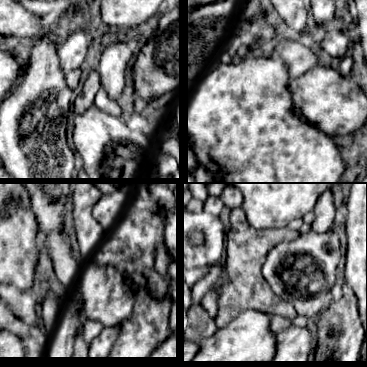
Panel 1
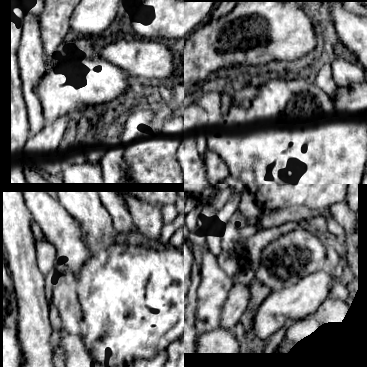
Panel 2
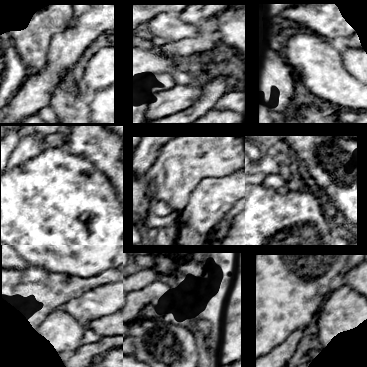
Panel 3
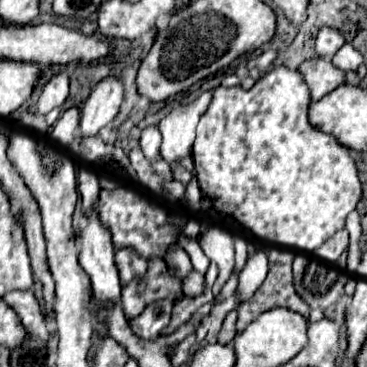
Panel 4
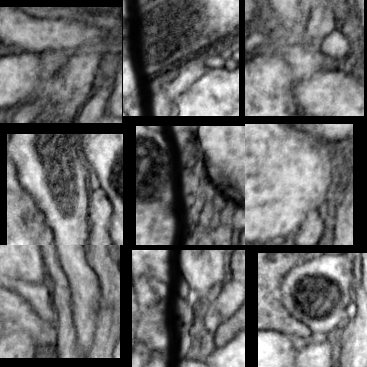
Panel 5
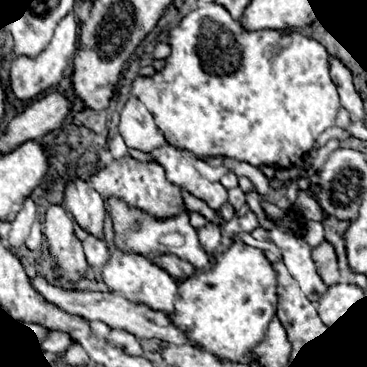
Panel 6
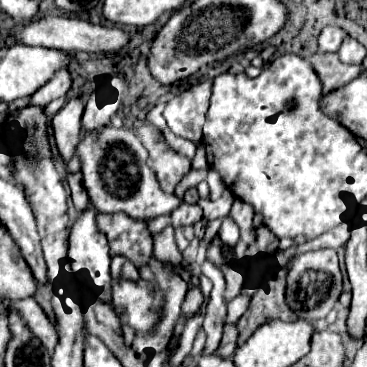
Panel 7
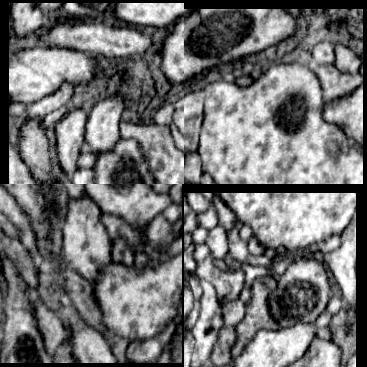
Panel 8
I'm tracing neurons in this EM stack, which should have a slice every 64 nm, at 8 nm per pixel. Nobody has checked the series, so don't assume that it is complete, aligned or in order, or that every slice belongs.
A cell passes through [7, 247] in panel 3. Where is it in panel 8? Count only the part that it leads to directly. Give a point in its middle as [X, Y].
[145, 352]

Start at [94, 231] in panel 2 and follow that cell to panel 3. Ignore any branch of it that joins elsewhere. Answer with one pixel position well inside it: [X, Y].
[107, 110]

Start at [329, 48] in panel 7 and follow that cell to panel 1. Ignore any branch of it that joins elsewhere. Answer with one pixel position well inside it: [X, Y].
[324, 8]

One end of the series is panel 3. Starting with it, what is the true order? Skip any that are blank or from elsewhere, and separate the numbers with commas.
3, 2, 6, 8, 7, 4, 5, 1

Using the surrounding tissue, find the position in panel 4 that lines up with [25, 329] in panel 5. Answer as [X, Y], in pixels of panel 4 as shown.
[10, 335]

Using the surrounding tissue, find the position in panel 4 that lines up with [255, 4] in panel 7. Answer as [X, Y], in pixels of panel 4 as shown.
[251, 13]

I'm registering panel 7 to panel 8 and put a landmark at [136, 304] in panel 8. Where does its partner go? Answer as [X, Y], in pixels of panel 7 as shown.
[138, 308]

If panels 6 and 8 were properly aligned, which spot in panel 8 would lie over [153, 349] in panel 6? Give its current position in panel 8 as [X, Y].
[50, 285]

